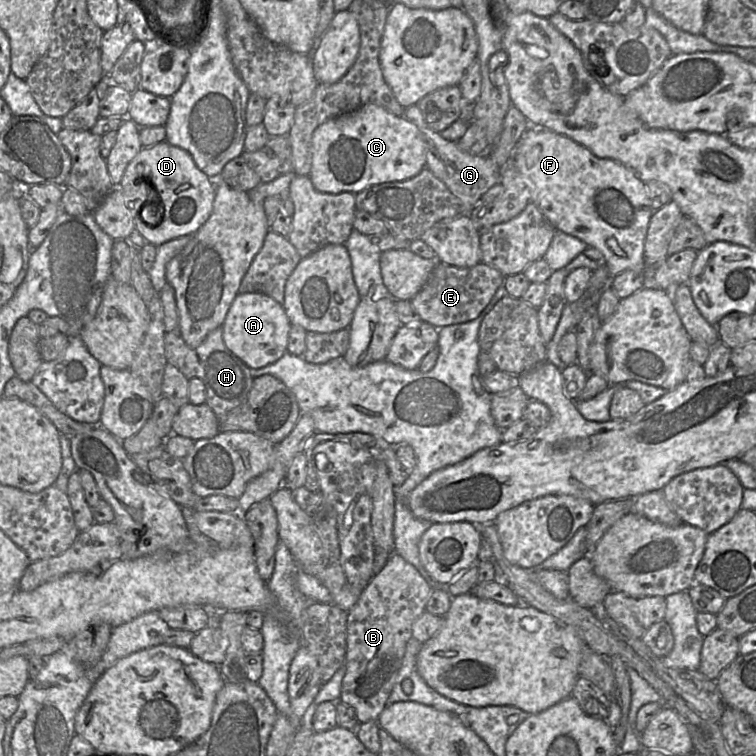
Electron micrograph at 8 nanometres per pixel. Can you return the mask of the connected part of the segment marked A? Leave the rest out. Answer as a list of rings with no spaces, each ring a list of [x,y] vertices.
[[[238,293],[222,324],[227,348],[250,369],[274,363],[287,351],[291,322],[282,304],[264,293]]]

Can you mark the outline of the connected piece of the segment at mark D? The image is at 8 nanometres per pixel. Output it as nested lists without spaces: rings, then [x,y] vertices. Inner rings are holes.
[[[166,140],[150,147],[143,147],[128,164],[118,186],[123,192],[124,199],[138,192],[140,180],[145,180],[151,185],[155,192],[153,199],[156,199],[160,206],[158,216],[156,210],[144,213],[148,208],[143,207],[141,213],[134,218],[135,228],[146,243],[158,247],[185,235],[193,236],[213,211],[216,196],[215,181],[198,168],[188,151],[173,146]],[[183,183],[190,183],[190,188],[176,194],[175,190]]]

